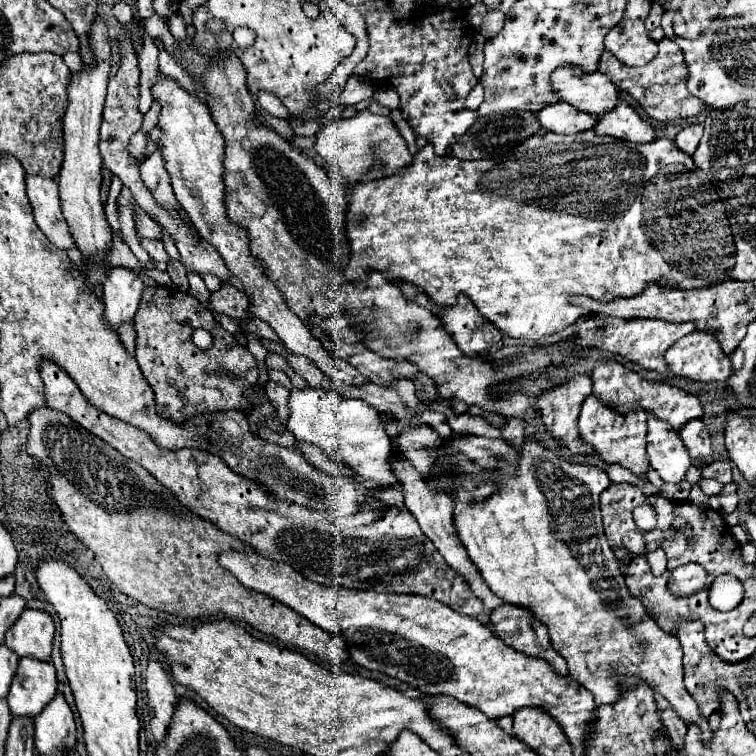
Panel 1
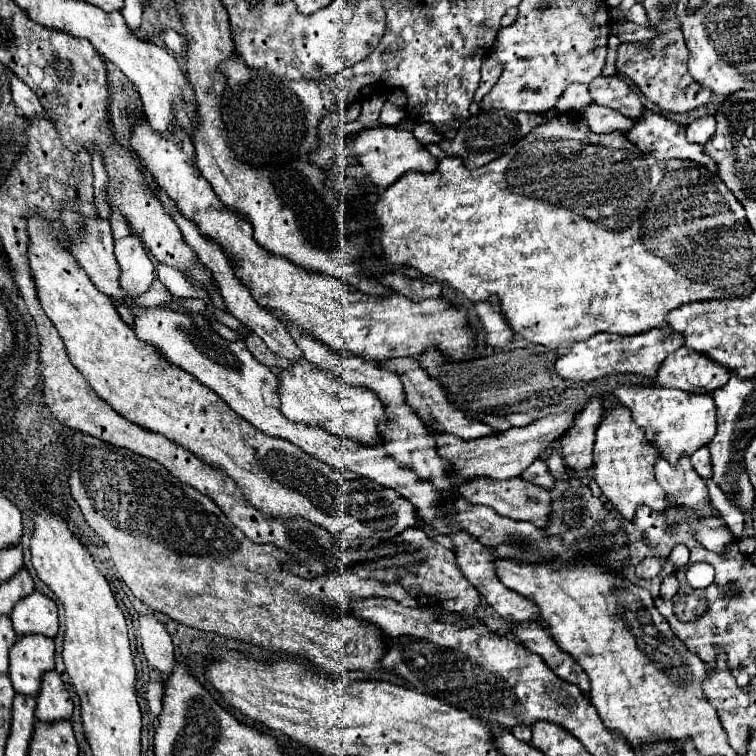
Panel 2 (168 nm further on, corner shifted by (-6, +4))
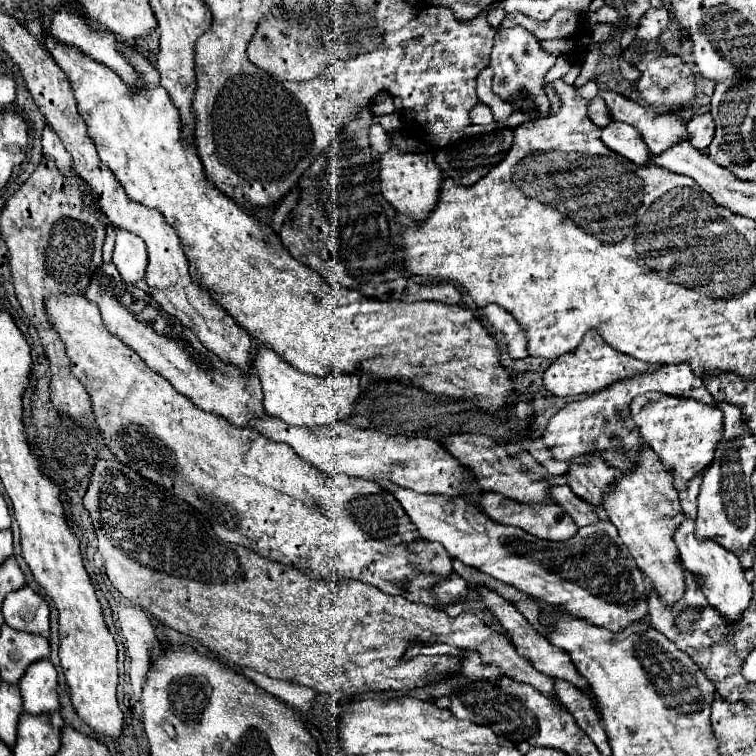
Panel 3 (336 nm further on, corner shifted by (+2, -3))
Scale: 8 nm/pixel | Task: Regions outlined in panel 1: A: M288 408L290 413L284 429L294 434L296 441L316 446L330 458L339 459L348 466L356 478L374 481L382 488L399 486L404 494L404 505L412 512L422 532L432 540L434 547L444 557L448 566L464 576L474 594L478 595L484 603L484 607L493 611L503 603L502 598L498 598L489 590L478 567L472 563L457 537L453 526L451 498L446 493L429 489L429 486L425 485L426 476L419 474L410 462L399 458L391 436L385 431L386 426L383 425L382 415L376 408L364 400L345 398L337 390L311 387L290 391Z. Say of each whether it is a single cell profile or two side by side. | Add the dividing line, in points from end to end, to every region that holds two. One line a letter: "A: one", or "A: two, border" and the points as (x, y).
A: two, border (398, 456), (391, 463), (395, 476), (398, 479), (398, 485)

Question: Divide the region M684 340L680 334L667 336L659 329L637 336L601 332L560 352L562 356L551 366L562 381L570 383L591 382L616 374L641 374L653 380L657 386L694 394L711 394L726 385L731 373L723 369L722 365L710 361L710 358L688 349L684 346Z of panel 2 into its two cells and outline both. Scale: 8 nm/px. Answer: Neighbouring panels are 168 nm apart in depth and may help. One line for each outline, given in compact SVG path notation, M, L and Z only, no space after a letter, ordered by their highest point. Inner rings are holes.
M659 329L637 334L637 336L601 332L590 337L589 340L572 345L571 348L560 352L562 356L556 360L556 364L552 363L551 366L553 372L562 381L570 383L591 382L616 374L641 374L652 380L666 357L684 346L684 340L680 334L667 336Z
M681 346L666 357L652 380L655 385L663 388L711 394L726 385L730 378L731 373L723 369L722 365Z

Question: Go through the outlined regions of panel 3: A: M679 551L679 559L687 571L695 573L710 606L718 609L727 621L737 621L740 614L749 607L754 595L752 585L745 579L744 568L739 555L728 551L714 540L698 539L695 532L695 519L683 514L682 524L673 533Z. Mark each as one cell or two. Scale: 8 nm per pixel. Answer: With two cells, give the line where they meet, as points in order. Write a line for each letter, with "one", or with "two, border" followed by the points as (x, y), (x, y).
A: one

